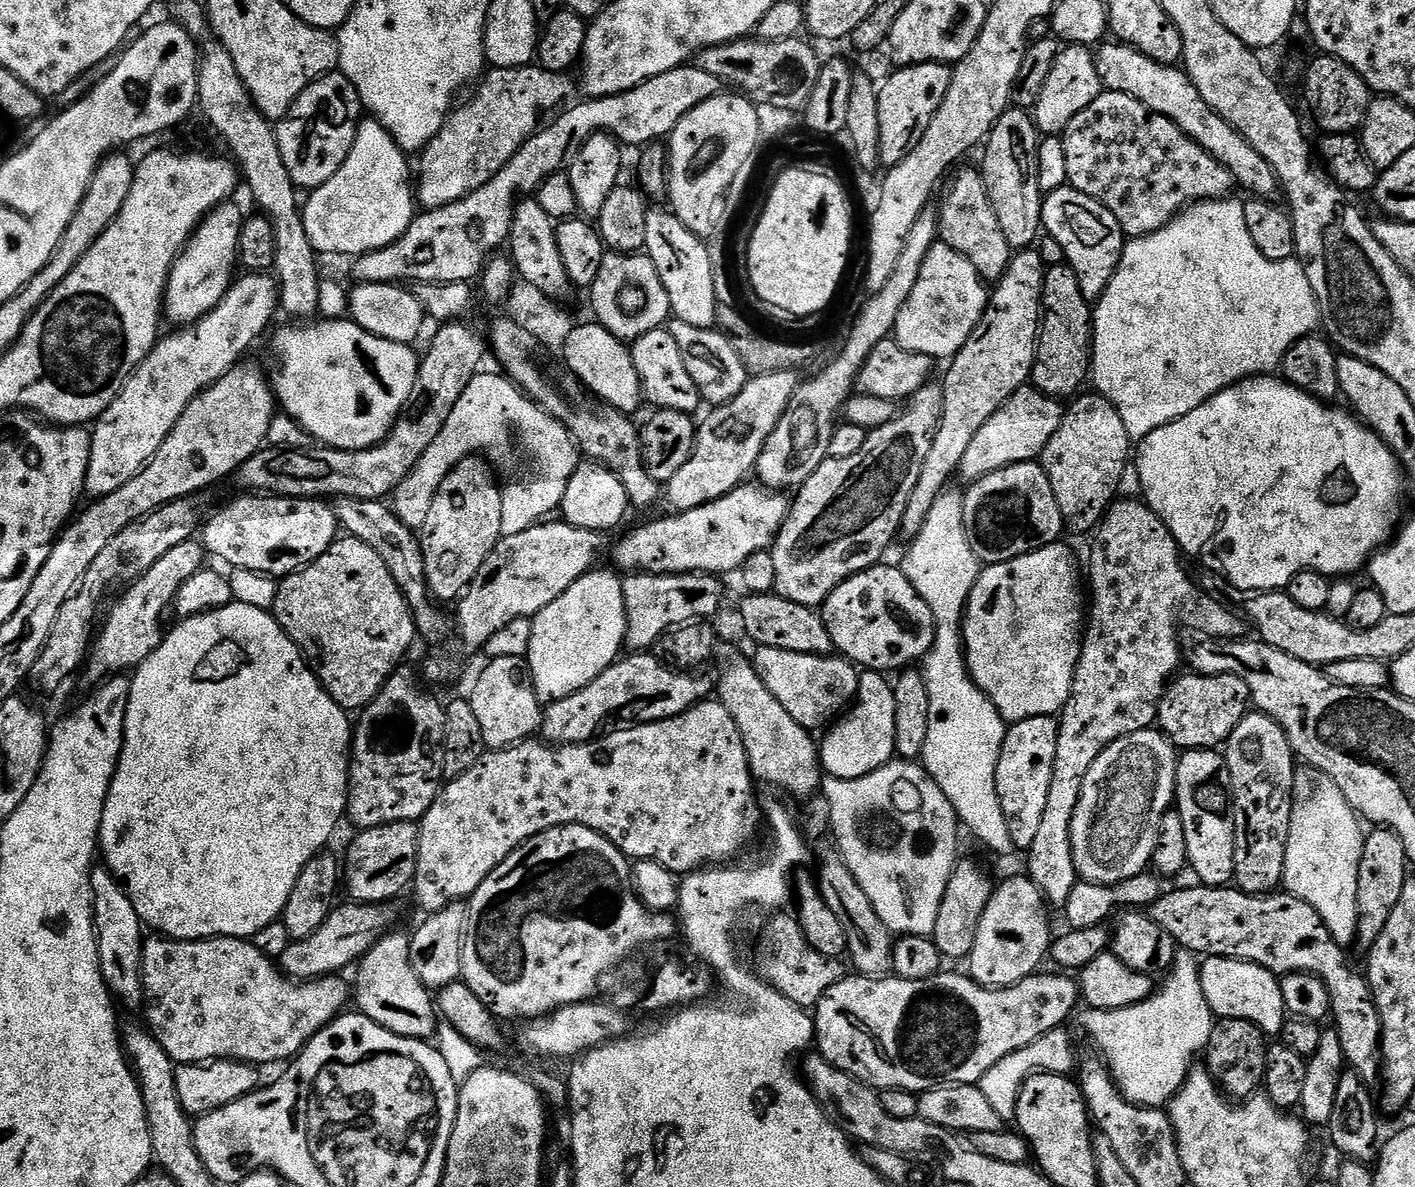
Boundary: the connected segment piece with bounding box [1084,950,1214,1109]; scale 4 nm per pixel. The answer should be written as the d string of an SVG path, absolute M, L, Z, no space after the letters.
M1177 951L1176 961L1163 977L1164 985L1159 985L1150 999L1133 1008L1085 1011L1084 1028L1129 1104L1163 1109L1184 1085L1194 1067L1192 1059L1207 1049L1214 1013L1206 1002L1206 994L1202 994L1200 967L1193 953Z

